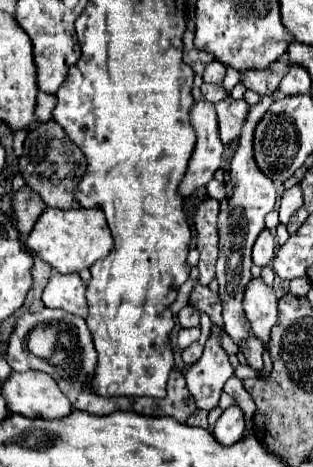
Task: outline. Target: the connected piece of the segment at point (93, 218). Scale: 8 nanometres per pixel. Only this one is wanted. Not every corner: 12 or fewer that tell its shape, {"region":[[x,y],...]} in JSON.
{"region":[[46,207],[26,245],[60,273],[112,251],[100,209]]}

